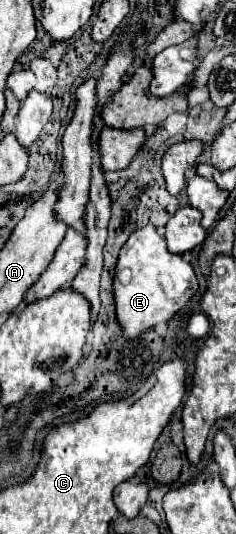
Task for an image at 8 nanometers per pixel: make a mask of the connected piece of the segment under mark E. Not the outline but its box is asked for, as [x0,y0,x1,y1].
[113,224,199,338]

